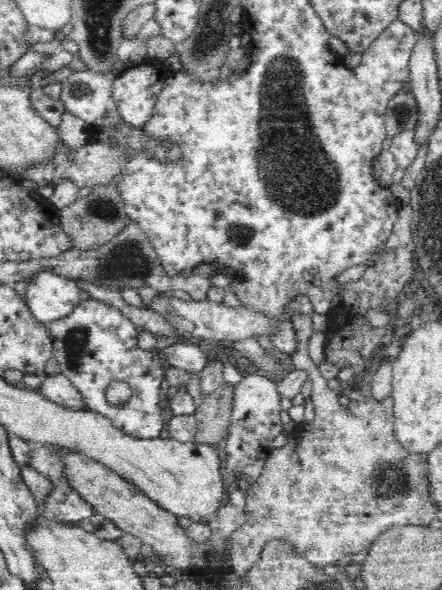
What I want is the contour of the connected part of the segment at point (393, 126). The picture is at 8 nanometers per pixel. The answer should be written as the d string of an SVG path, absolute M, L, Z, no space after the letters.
M402 88L390 101L385 111L385 128L392 137L418 125L418 102L410 88Z

